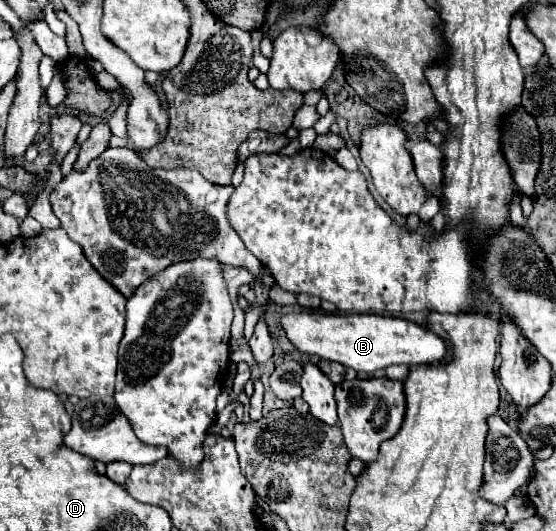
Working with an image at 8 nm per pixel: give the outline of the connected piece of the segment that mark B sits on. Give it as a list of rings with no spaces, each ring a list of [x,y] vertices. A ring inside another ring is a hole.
[[[316,311],[288,313],[280,319],[288,341],[306,355],[328,359],[354,371],[380,371],[394,363],[432,365],[442,363],[446,345],[434,333],[400,317],[382,317],[376,313],[325,314]]]

